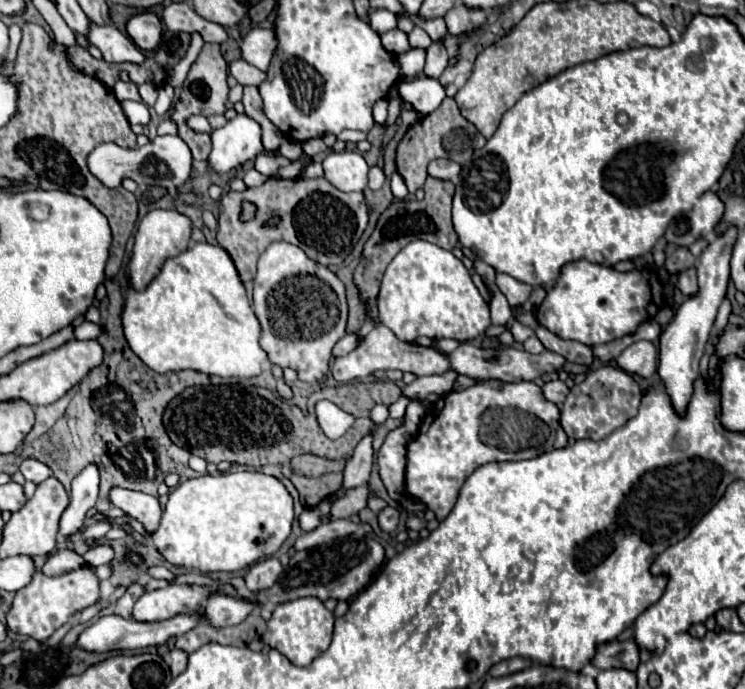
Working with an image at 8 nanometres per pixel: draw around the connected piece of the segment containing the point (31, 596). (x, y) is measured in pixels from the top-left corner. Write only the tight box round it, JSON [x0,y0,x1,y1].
[7,566,99,640]

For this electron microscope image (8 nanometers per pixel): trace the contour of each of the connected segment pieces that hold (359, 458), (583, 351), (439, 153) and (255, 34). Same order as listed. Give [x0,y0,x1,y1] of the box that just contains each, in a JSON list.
[[335,434,373,498],[535,326,595,366],[397,98,485,194],[239,28,277,72]]

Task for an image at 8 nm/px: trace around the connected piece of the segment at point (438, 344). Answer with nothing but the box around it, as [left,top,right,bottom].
[434,339,472,354]

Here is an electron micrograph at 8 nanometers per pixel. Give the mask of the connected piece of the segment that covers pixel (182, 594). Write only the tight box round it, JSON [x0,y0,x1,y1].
[133,584,235,622]

